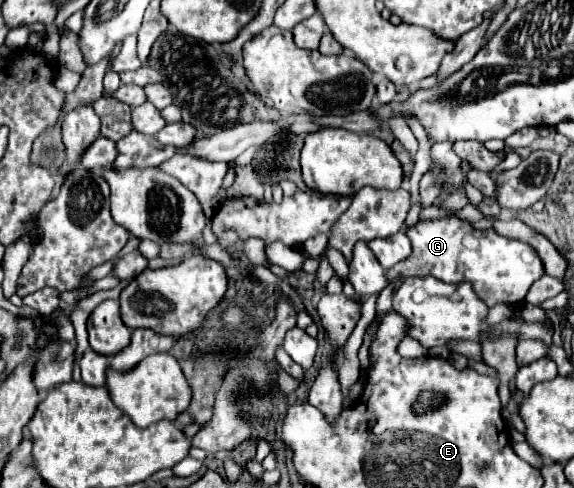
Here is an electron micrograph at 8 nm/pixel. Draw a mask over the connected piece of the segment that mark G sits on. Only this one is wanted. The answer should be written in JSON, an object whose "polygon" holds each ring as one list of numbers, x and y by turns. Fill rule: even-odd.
{"polygon":[[436,218,418,220,414,226,404,226,404,232,412,242,414,252,402,264,396,264,386,272,388,280,392,280,394,276,426,274,432,274,444,282,468,280,472,282,474,292,478,292,488,306,496,306,500,302,520,304,530,286,544,274,542,260,528,244,504,238,494,228,474,230,460,218]]}

